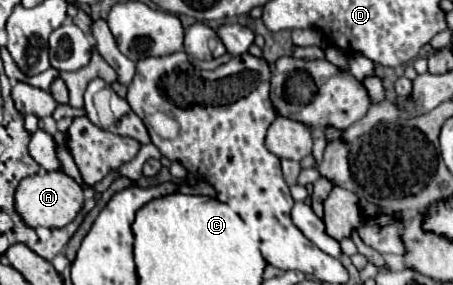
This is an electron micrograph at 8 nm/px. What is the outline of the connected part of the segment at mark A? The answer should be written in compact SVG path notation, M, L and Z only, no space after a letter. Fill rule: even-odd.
M42 171L42 173L30 175L22 179L16 191L16 211L30 227L40 227L40 225L48 229L66 227L68 223L74 221L74 217L80 213L82 207L84 207L82 187L62 171L52 171L52 173Z

